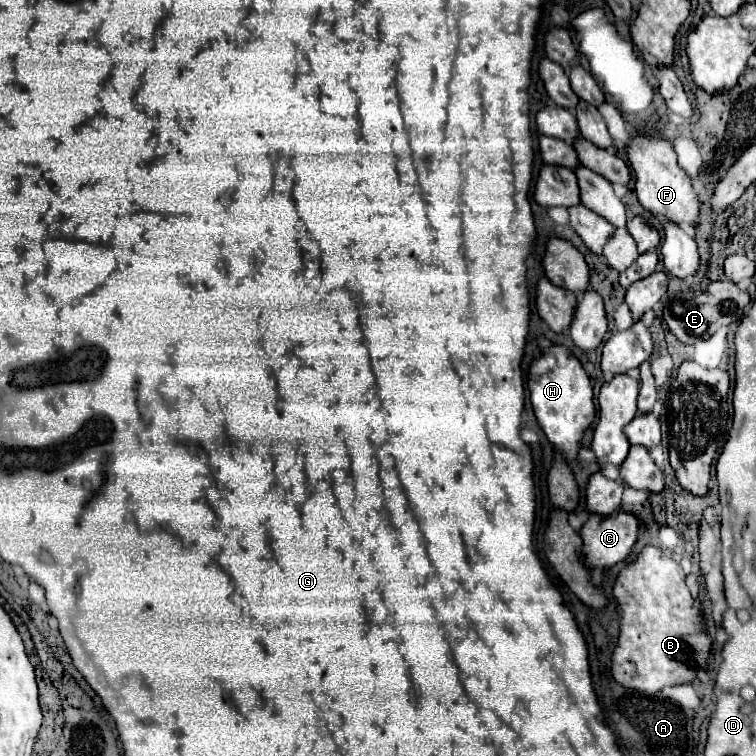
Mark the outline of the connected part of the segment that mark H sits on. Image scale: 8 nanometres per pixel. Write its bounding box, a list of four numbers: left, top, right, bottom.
[527,346,597,464]

